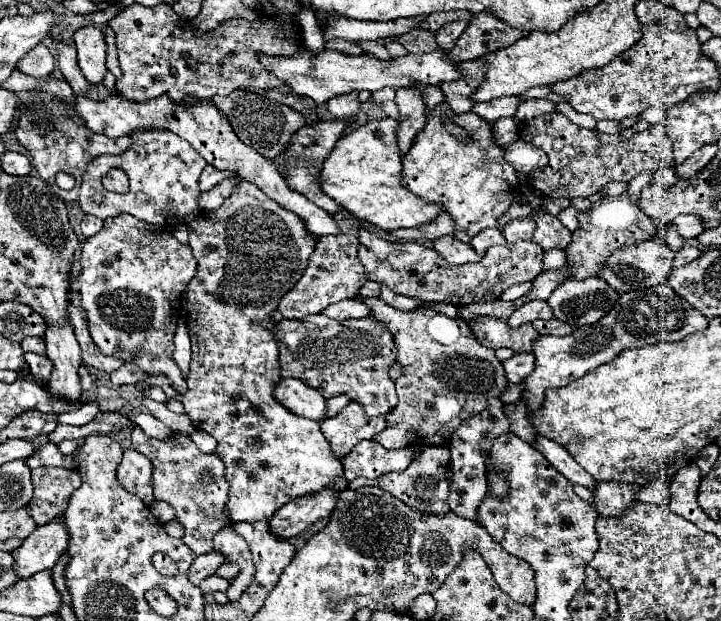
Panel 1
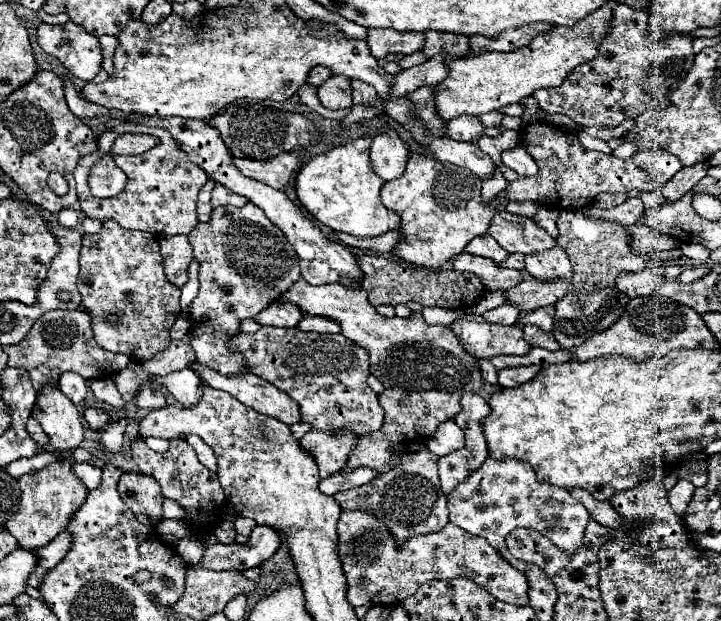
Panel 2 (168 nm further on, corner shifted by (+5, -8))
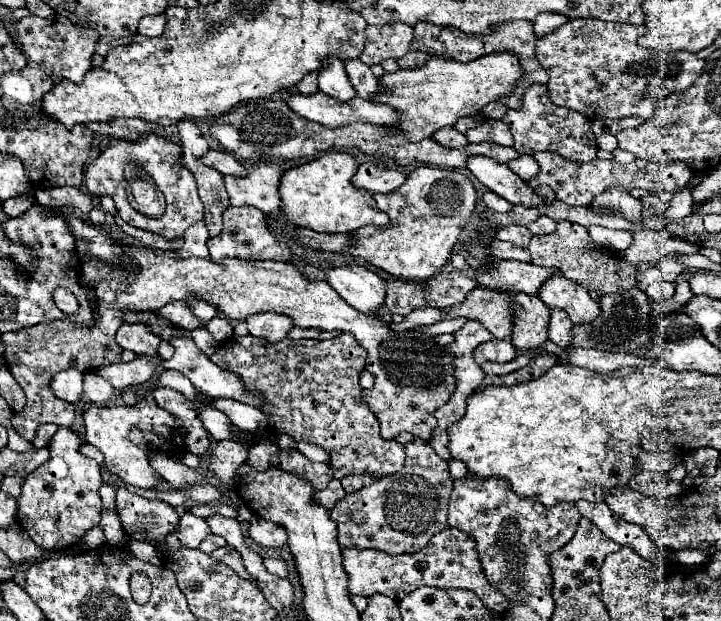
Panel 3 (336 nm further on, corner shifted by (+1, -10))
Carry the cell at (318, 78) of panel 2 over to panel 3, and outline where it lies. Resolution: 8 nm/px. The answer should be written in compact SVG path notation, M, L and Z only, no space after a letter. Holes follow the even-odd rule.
M308 72L308 74L306 74L306 76L296 84L296 90L298 90L300 94L304 94L304 96L316 92L316 90L318 90L316 78L318 78L318 72Z

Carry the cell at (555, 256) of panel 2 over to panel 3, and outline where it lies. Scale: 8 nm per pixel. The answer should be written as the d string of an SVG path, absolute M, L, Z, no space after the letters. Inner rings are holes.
M554 276L554 280L548 280L544 288L540 288L540 300L548 308L564 310L572 324L588 324L594 318L600 316L600 304L590 298L588 290L574 284L566 276Z

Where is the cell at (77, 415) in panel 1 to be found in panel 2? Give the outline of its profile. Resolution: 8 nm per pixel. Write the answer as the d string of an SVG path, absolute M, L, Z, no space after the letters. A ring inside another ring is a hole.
M88 408L84 412L84 418L90 428L94 428L94 430L100 430L100 428L104 428L104 424L108 422L108 418L110 418L110 416L108 416L104 410Z

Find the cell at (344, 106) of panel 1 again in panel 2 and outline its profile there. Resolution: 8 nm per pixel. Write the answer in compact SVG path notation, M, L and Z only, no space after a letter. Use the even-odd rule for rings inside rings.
M332 76L328 82L324 82L318 88L318 100L324 108L330 110L342 110L352 106L352 88L350 80L342 76Z

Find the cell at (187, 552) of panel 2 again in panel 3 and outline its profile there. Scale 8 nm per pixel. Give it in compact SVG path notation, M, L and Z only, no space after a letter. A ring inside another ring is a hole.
M232 546L216 548L216 550L212 552L212 558L220 560L220 562L226 562L226 564L228 564L232 570L236 570L242 578L246 578L246 580L250 580L252 584L256 584L256 580L246 572L246 568L244 568L244 564L242 564L242 558L240 558L240 552L238 552L236 548L232 548Z

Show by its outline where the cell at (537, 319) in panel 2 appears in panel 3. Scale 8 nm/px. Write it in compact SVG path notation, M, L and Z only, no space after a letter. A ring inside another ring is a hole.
M552 310L550 316L550 326L548 326L548 340L558 344L560 348L570 348L572 346L572 322L568 320L566 312Z

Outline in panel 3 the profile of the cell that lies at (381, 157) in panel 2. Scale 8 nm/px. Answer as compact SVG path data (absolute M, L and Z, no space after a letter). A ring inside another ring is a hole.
M360 164L356 174L352 176L354 188L362 188L370 194L376 194L376 192L390 194L396 188L400 188L404 180L406 180L406 176L400 170L382 168L376 164Z

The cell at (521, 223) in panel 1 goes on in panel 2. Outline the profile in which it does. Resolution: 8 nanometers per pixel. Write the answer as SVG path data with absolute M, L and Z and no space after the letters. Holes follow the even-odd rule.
M500 210L490 226L490 236L506 250L518 254L530 254L536 250L552 248L556 242L550 234L544 232L532 218L510 214Z

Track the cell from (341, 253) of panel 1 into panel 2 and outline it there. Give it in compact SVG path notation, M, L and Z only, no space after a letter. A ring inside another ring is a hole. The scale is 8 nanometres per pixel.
M274 302L254 316L254 320L262 326L282 326L282 328L294 328L302 318L304 318L302 310L292 302Z

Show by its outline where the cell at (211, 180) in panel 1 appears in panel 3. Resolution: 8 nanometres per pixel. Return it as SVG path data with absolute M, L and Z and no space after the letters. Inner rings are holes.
M198 222L184 232L184 246L174 252L178 258L188 258L188 256L206 258L208 256L206 240L208 240L208 230L204 228L204 222Z

